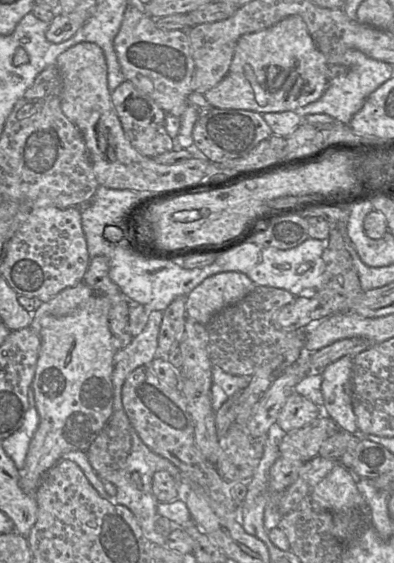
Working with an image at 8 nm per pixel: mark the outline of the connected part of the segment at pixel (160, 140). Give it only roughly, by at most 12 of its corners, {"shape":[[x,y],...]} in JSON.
{"shape":[[125,80],[111,102],[122,128],[143,155],[175,148],[165,112]]}

